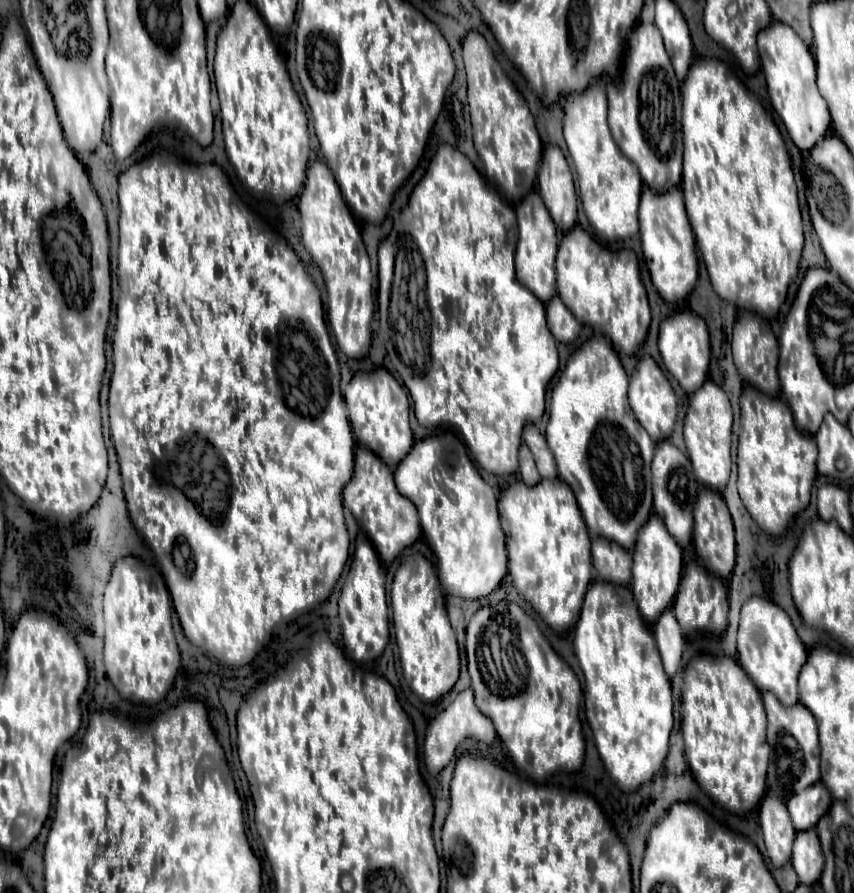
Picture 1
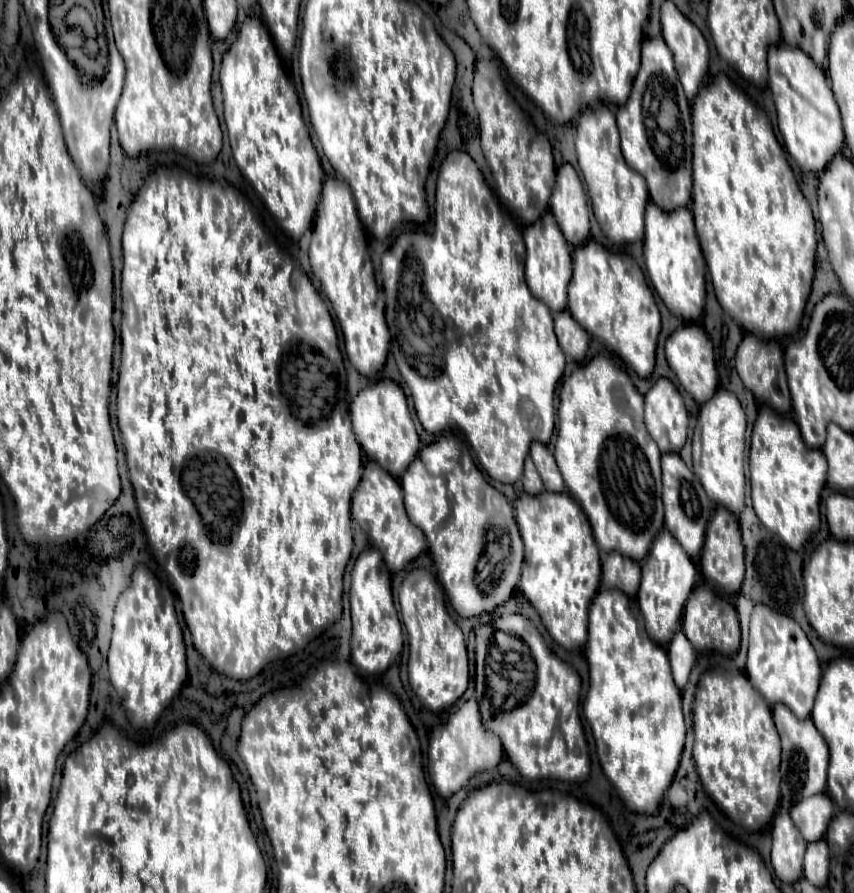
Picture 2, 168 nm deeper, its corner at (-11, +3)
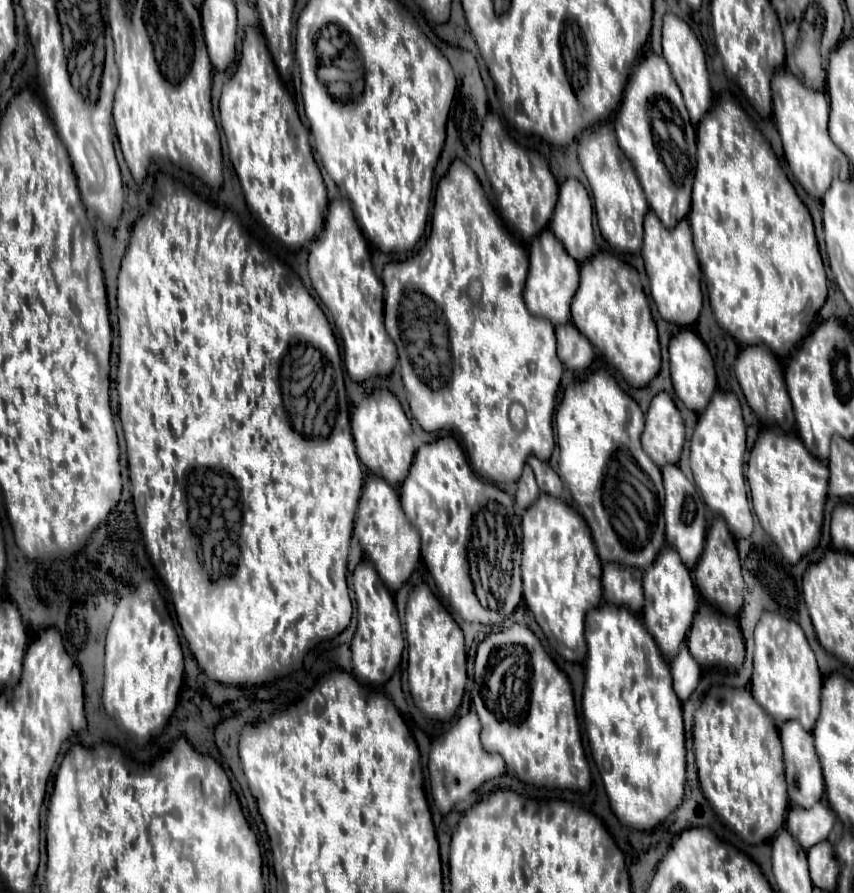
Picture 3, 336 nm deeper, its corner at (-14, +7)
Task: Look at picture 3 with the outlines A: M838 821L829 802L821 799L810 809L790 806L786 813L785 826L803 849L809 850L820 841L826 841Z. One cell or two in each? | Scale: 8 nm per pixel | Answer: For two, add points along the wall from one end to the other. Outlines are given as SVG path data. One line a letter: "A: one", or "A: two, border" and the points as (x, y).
A: one

